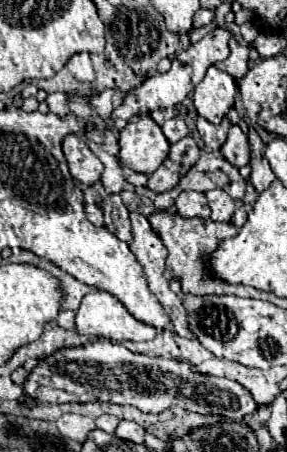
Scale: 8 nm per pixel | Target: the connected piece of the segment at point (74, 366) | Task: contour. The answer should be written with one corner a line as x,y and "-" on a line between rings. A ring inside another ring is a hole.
97,339
83,347
59,349
47,355
29,373
25,395
47,403
91,403
109,401
117,405
133,405
145,413
161,413
163,409
185,409
195,413
215,413
229,421
243,421
247,413
257,411
251,393
233,379
203,375
191,369
189,363
131,353
119,343

